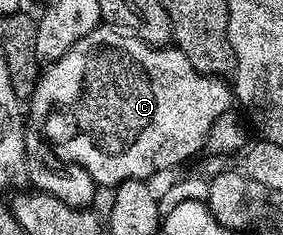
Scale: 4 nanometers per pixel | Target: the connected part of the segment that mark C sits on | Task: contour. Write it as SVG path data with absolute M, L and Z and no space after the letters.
M113 24L97 26L90 34L83 36L83 40L79 40L79 44L75 44L59 60L48 63L42 69L41 77L37 80L37 91L31 99L31 105L39 113L45 114L45 130L43 129L45 141L68 162L74 162L84 168L101 188L105 188L105 186L116 188L120 182L149 180L152 179L152 174L157 174L160 170L169 170L172 166L177 166L180 162L195 157L200 152L201 146L203 150L203 147L208 143L209 133L213 125L217 123L221 116L230 113L232 106L229 105L234 105L234 102L235 95L230 83L224 77L201 74L191 64L191 60L187 60L187 56L182 50L151 46L137 35L128 33Z

